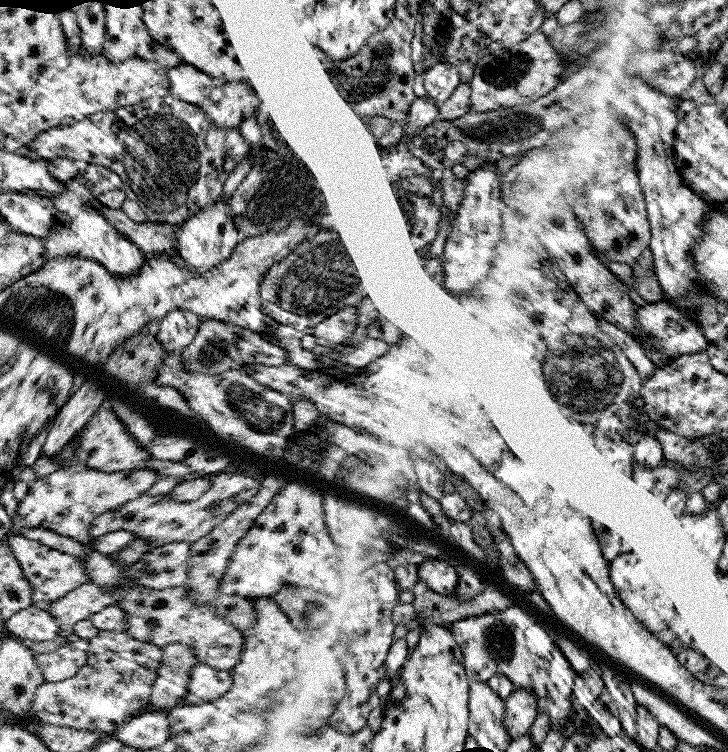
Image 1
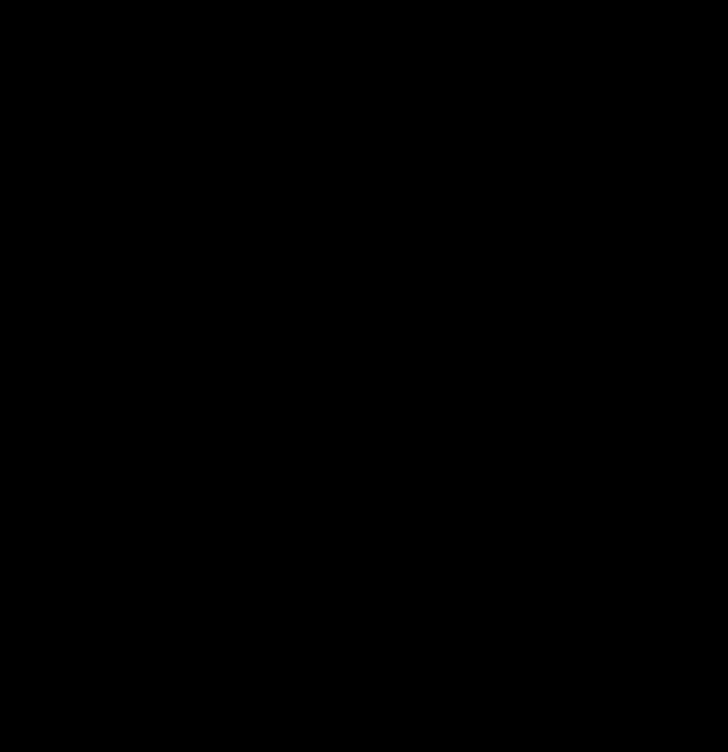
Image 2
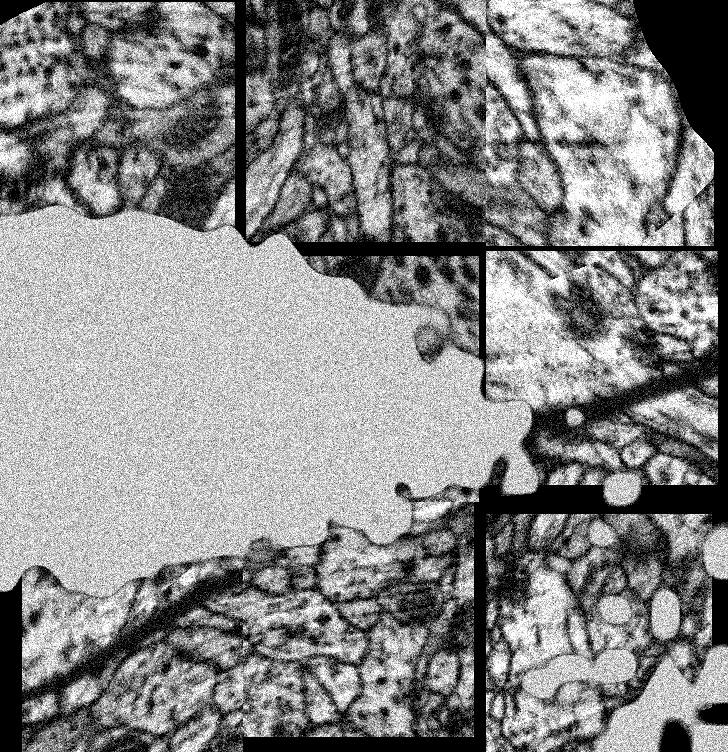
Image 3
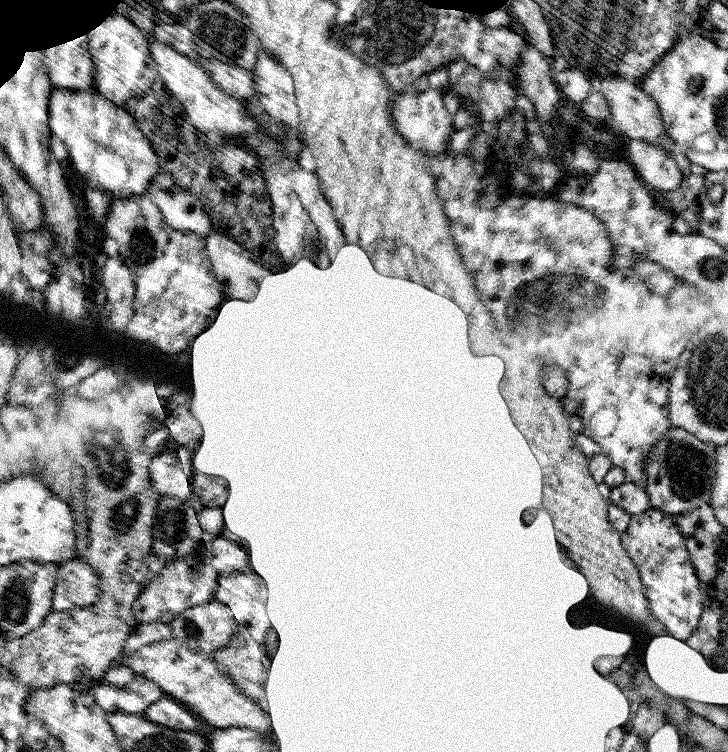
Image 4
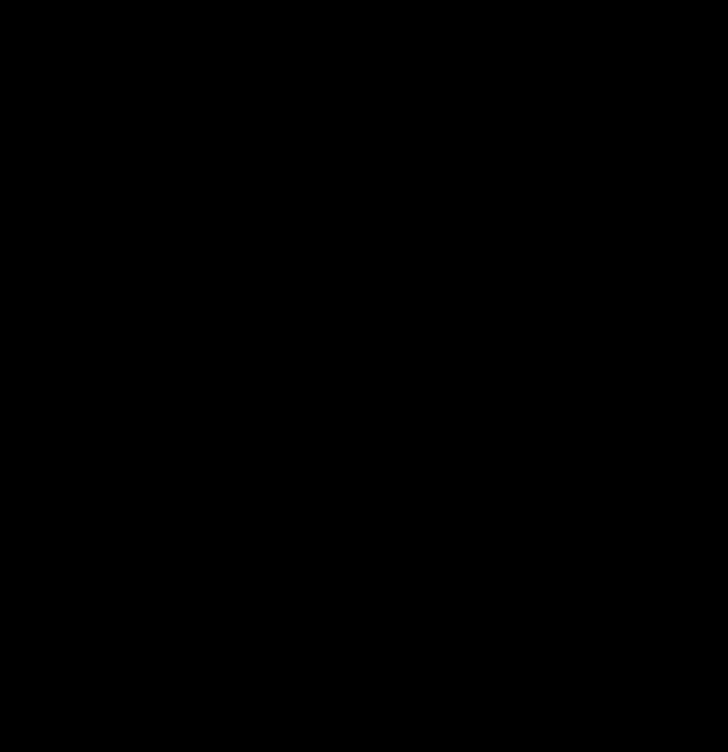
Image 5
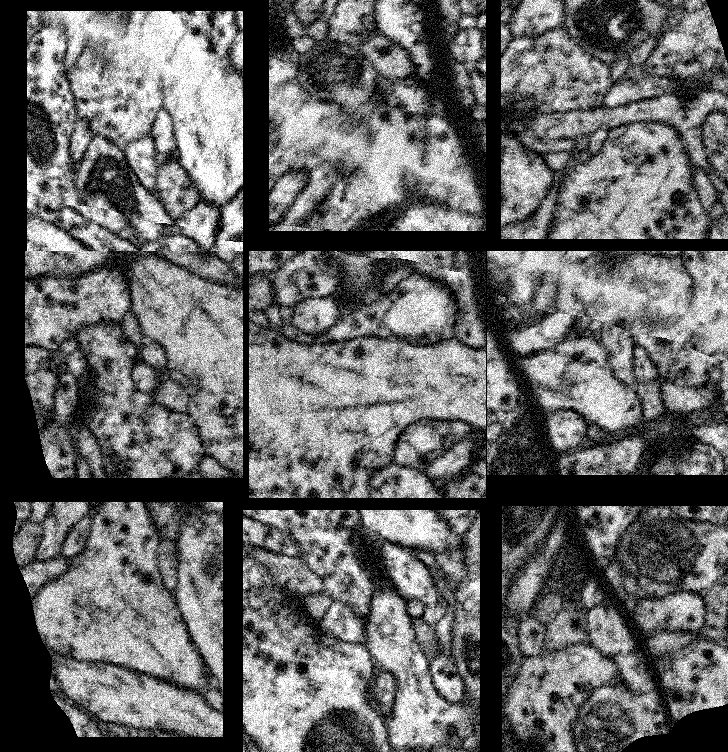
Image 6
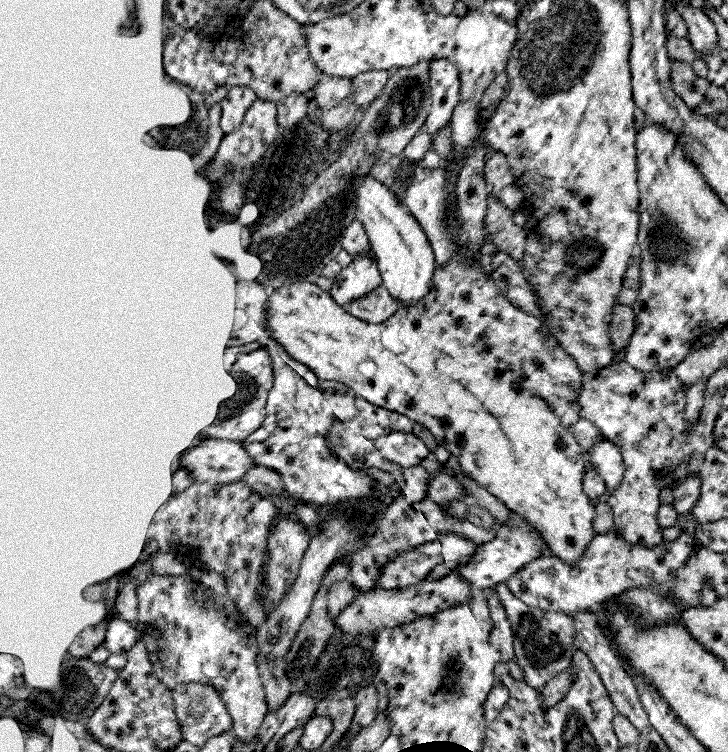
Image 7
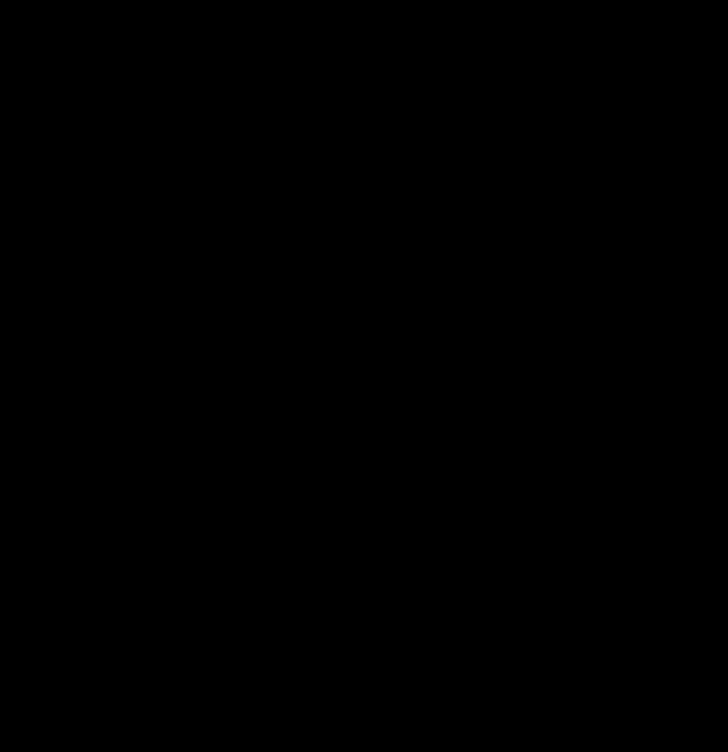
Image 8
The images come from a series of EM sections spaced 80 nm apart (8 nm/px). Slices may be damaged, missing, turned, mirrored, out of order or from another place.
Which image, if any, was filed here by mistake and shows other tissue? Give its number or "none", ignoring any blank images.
4

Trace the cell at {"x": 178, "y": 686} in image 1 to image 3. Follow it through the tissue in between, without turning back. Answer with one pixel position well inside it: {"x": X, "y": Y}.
{"x": 322, "y": 710}

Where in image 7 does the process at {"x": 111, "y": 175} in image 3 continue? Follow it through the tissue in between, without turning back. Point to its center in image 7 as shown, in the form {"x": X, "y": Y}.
{"x": 233, "y": 108}

